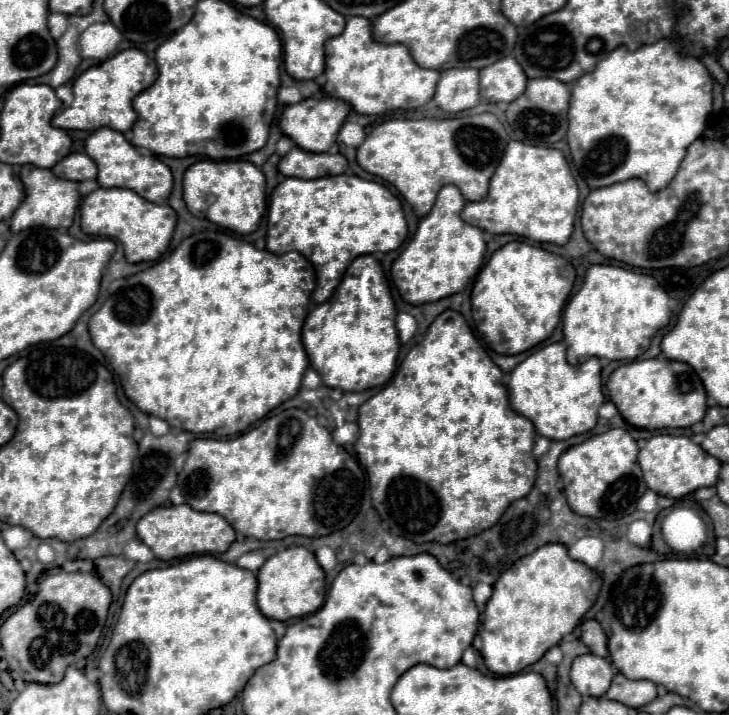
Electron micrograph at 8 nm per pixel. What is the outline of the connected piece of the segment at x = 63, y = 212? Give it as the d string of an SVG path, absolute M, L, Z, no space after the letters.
M24 165L20 169L20 181L24 185L24 201L10 217L10 231L20 233L30 227L48 227L48 229L68 229L74 221L74 213L80 201L78 185L74 181L58 179L52 175L50 169L38 169L34 165Z

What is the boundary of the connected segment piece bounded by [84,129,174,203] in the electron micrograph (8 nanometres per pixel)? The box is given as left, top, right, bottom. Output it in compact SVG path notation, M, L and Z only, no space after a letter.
M98 129L86 139L84 151L98 167L96 181L100 187L132 189L134 193L140 193L140 197L144 197L152 203L166 203L166 199L172 191L172 185L174 185L170 169L160 159L154 159L154 155L140 153L134 145L128 143L128 139L122 133L116 133L112 129Z

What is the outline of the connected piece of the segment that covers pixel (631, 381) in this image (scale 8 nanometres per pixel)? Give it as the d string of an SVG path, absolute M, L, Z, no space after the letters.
M642 359L618 367L606 381L608 397L620 415L638 429L692 427L706 413L706 391L694 369L680 361Z

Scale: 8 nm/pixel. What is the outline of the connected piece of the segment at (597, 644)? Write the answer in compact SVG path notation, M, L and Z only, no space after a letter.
M588 619L588 621L584 621L584 623L580 625L580 629L582 629L580 639L590 647L590 651L592 651L594 655L598 655L598 657L606 657L606 655L608 655L606 635L604 635L600 623L594 621L594 619Z

